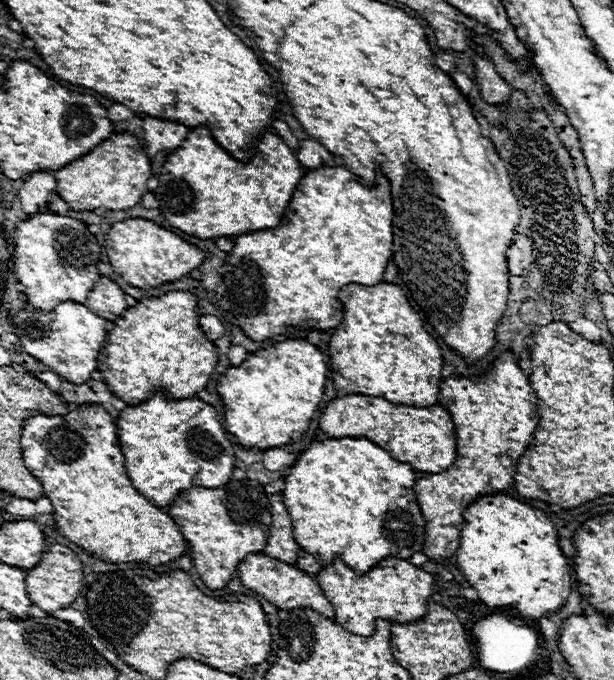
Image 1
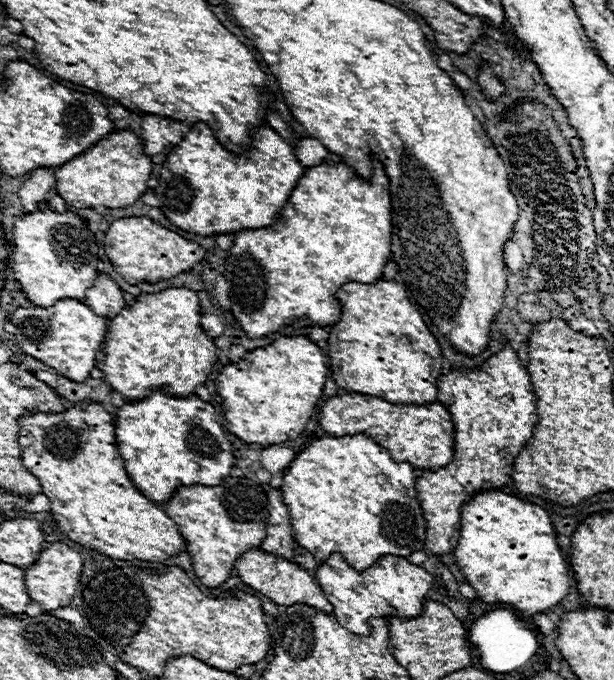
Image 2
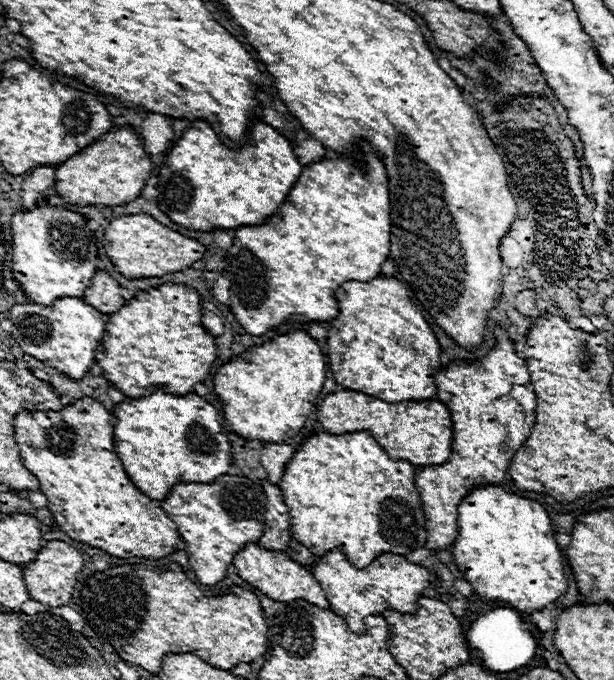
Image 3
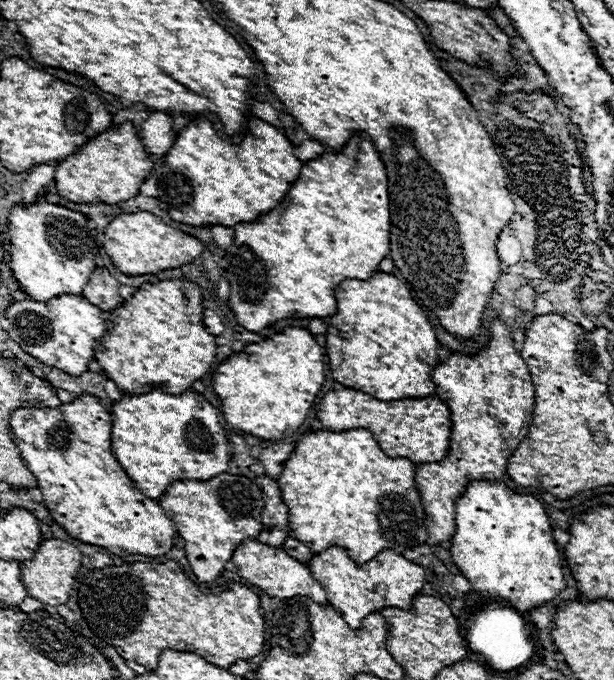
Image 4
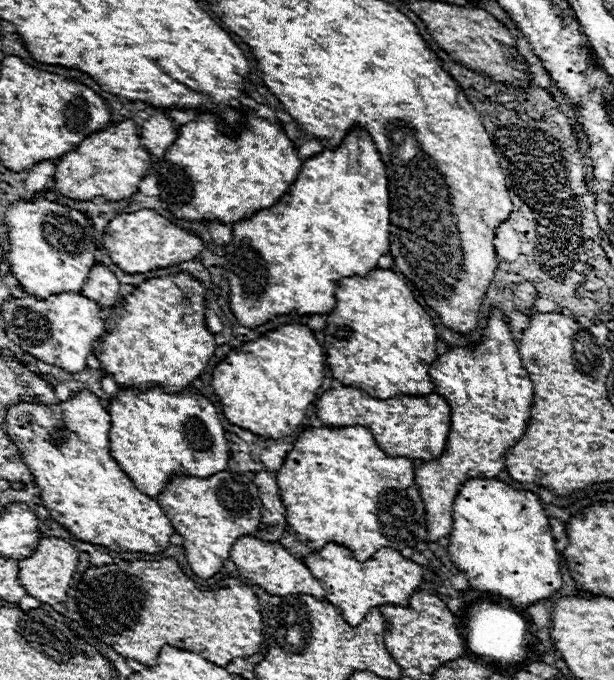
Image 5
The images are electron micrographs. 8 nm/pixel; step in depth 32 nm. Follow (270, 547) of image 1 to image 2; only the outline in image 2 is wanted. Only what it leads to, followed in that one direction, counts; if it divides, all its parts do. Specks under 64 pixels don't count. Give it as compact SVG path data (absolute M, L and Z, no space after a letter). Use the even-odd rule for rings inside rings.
M268 488L266 498L268 498L268 516L266 516L268 522L266 522L266 538L262 542L262 548L266 552L280 554L292 560L294 538L292 538L288 508L284 506L282 494L276 488Z

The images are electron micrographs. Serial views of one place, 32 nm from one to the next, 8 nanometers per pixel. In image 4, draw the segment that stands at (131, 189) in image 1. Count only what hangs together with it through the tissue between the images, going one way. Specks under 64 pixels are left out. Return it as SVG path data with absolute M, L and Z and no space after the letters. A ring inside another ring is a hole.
M132 122L112 126L110 130L90 138L74 154L56 164L56 188L60 196L72 202L96 202L116 204L134 198L140 192L140 184L152 170L152 160L142 146Z

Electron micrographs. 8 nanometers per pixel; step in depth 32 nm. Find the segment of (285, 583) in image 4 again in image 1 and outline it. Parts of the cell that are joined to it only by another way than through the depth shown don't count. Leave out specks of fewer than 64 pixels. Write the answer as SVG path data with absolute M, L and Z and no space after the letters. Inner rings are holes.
M262 552L248 554L238 564L238 578L246 588L262 594L268 602L272 602L278 608L284 608L284 610L290 610L290 608L296 608L296 606L312 608L312 610L316 610L316 612L320 612L320 614L324 614L328 618L334 618L334 608L326 600L326 596L320 590L318 582L314 578L310 578L306 572L298 570L296 566L290 566L286 562L278 562L276 558L270 558L266 554L262 554Z

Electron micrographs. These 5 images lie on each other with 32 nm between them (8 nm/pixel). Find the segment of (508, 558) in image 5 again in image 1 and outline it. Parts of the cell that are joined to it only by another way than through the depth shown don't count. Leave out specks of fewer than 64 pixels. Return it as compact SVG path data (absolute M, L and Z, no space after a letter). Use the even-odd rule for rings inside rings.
M486 494L476 498L462 518L458 568L486 606L510 606L520 616L536 620L564 604L570 594L570 564L558 546L552 520L542 510L506 494Z

